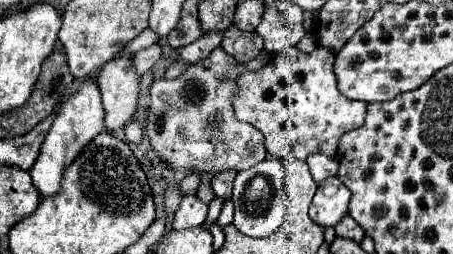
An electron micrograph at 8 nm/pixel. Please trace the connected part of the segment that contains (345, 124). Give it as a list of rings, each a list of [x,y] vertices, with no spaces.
[[[318,46],[314,52],[304,53],[296,49],[289,48],[280,52],[277,56],[272,56],[266,66],[246,72],[238,78],[236,82],[236,92],[234,92],[234,114],[238,120],[252,124],[256,130],[262,132],[264,136],[264,146],[270,156],[274,158],[298,158],[306,160],[310,154],[326,154],[326,156],[336,156],[336,148],[340,142],[340,136],[344,132],[350,132],[358,126],[364,124],[366,118],[366,104],[358,104],[354,100],[346,100],[336,88],[336,76],[332,72],[334,64],[334,54],[328,48]]]

